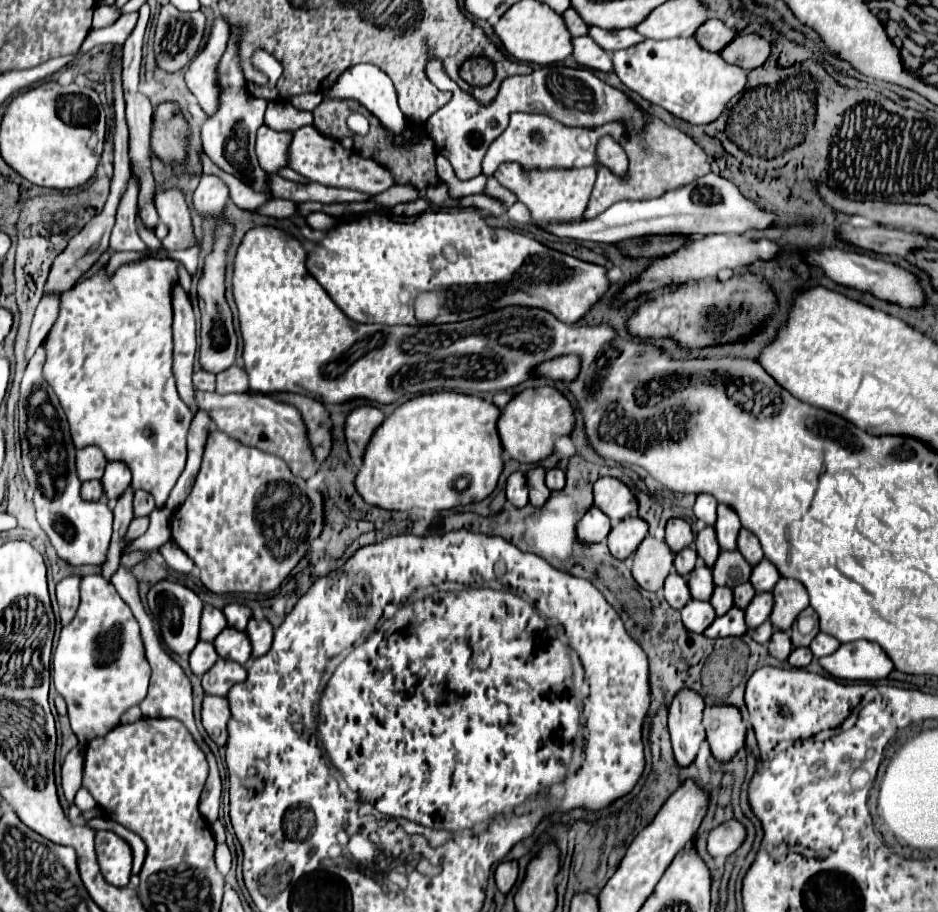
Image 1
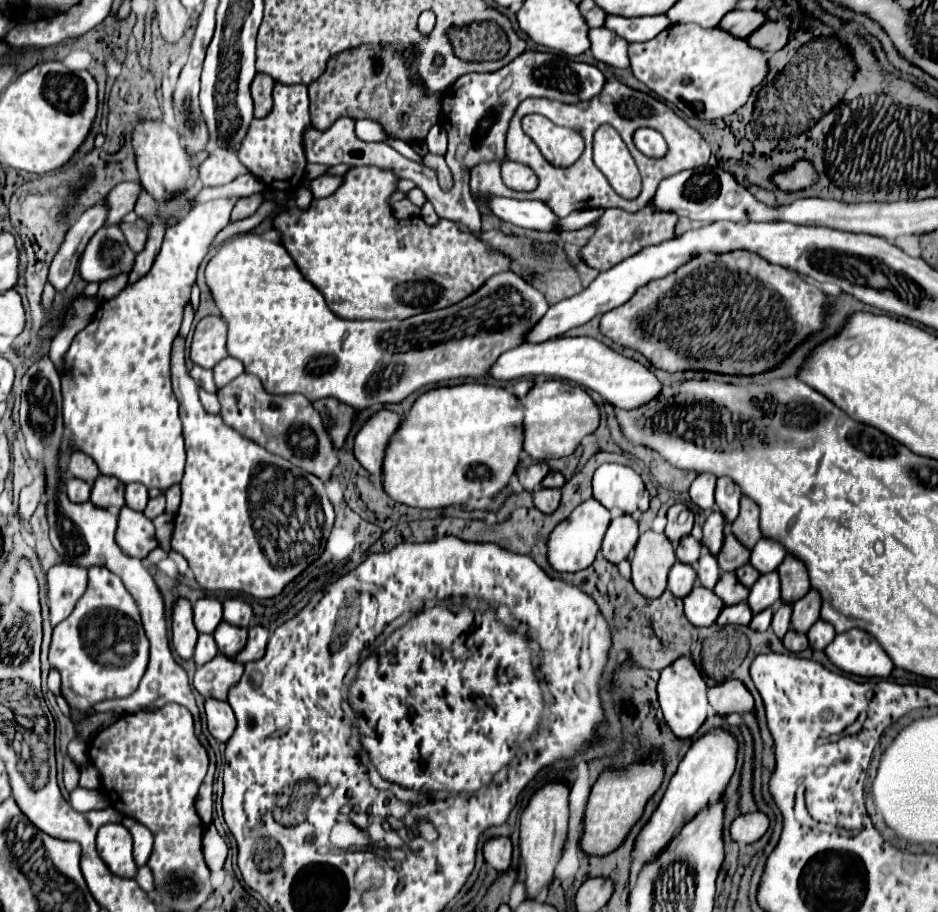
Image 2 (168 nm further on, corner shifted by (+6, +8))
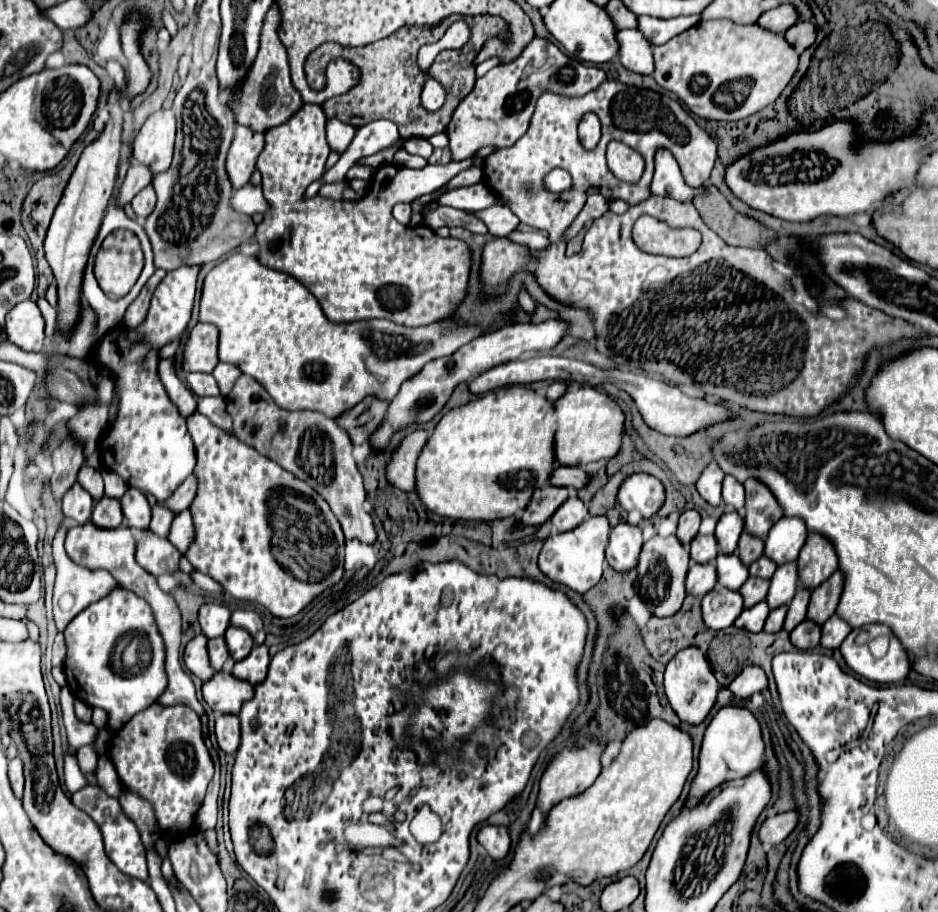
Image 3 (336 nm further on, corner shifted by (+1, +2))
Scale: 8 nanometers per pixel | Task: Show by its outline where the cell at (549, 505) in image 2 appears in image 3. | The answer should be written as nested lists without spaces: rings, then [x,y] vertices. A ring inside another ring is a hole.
[[[569,498],[569,500],[553,514],[551,522],[553,522],[553,526],[555,526],[559,532],[569,532],[569,530],[573,530],[575,526],[579,526],[579,524],[585,520],[587,514],[589,514],[589,510],[587,510],[587,506],[585,506],[579,498]]]

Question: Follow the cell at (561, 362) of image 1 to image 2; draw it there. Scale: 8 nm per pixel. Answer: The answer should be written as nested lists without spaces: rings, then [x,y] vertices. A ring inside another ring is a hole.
[[[558,336],[538,344],[522,344],[520,348],[504,352],[496,360],[494,368],[490,368],[490,376],[496,380],[520,380],[528,376],[570,380],[626,410],[646,404],[650,398],[656,396],[656,392],[660,392],[658,378],[646,366],[614,352],[606,344],[588,336]]]

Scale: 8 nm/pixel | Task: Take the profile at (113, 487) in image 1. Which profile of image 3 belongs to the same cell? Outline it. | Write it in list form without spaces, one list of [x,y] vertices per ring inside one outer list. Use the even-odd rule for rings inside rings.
[[[107,496],[101,498],[101,500],[95,504],[91,522],[93,522],[95,526],[101,526],[103,530],[119,528],[119,526],[123,524],[123,514],[121,514],[119,500],[115,500],[115,498],[107,498]]]

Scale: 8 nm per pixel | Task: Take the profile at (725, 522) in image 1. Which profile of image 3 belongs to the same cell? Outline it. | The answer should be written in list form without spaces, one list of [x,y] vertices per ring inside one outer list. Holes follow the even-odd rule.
[[[725,476],[725,480],[723,480],[723,502],[731,504],[737,512],[743,514],[743,504],[745,504],[743,484],[739,480],[735,480],[733,476]]]

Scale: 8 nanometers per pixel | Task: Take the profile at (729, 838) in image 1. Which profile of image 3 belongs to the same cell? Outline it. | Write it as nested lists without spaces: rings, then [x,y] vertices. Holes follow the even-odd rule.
[[[791,810],[791,812],[783,812],[783,814],[775,814],[775,816],[769,816],[761,830],[759,830],[759,838],[765,846],[765,850],[769,850],[771,846],[783,842],[797,826],[799,822],[799,812]]]

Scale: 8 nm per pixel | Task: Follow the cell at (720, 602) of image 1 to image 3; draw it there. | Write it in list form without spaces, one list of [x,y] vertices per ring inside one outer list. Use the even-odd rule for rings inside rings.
[[[749,578],[745,582],[745,586],[741,586],[741,594],[745,598],[745,608],[765,600],[767,592],[769,592],[769,580],[765,580],[765,578]]]

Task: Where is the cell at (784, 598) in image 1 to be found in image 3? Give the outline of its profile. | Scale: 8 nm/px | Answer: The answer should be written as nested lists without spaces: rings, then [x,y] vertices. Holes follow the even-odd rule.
[[[809,532],[797,562],[799,562],[799,578],[809,590],[825,582],[839,566],[833,544],[825,536],[815,532]]]

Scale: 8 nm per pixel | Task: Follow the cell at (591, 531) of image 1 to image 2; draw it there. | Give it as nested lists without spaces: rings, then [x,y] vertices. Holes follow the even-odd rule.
[[[590,498],[580,506],[576,506],[574,512],[564,522],[560,522],[550,534],[548,560],[552,568],[558,572],[576,572],[576,570],[588,568],[600,550],[608,524],[610,524],[610,512],[602,504],[598,504],[598,500]]]

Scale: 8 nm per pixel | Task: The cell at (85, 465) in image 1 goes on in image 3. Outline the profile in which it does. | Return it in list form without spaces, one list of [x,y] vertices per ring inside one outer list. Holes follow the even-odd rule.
[[[83,466],[83,470],[79,472],[79,484],[93,496],[95,502],[103,498],[103,478],[99,470],[91,466]]]

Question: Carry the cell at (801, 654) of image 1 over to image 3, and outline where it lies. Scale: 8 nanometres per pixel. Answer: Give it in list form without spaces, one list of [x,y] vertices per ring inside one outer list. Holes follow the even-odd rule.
[[[803,620],[793,632],[791,642],[801,650],[813,650],[819,646],[821,640],[821,626],[813,620]]]

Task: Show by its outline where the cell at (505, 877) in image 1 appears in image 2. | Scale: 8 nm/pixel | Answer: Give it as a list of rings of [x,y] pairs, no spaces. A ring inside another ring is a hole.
[[[492,838],[484,844],[484,860],[498,872],[506,872],[512,862],[512,842],[510,838]]]

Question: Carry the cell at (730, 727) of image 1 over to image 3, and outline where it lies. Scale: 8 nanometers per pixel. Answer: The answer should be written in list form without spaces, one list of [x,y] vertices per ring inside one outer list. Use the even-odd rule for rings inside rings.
[[[745,666],[729,684],[729,690],[741,700],[747,700],[753,692],[759,692],[763,688],[767,688],[767,674],[761,666]]]

